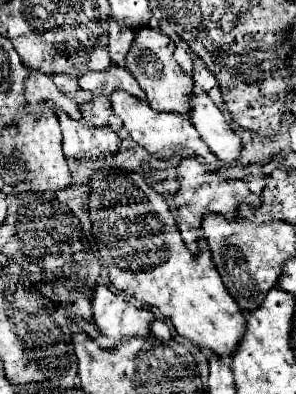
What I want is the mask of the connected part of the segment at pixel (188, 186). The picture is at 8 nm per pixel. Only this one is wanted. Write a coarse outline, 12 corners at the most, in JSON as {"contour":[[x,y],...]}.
{"contour":[[198,159],[178,167],[176,221],[198,229],[208,213],[230,221],[260,207],[244,181],[224,181]]}

